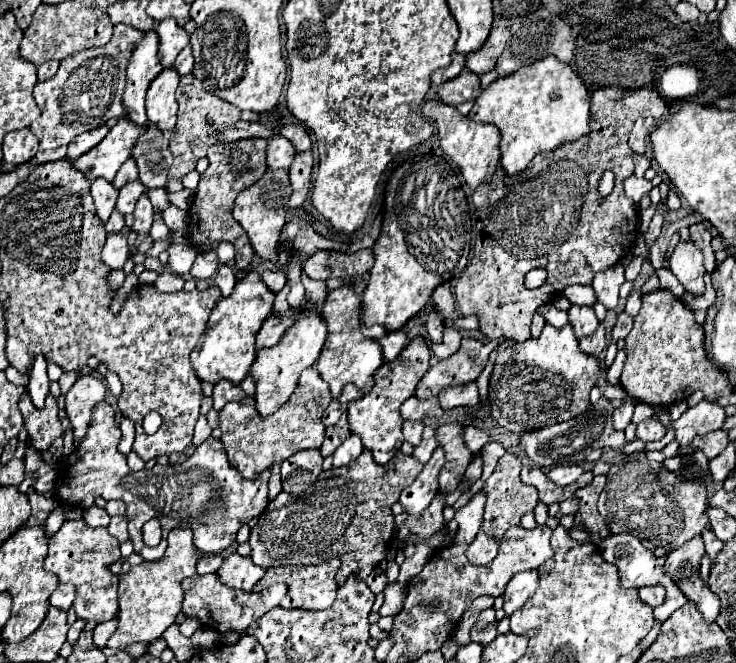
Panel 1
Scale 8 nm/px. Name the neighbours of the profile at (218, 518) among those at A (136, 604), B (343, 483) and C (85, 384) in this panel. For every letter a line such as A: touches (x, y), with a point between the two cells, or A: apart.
A: touches (167, 542)
B: touches (264, 508)
C: touches (90, 421)

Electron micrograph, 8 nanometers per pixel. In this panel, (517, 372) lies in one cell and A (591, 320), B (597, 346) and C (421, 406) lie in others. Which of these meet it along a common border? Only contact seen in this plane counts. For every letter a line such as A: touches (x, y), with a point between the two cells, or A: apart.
A: touches (572, 330)
B: touches (585, 351)
C: apart

